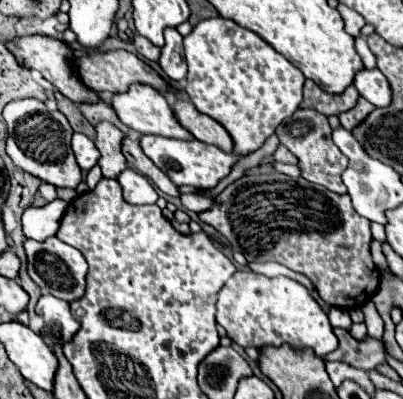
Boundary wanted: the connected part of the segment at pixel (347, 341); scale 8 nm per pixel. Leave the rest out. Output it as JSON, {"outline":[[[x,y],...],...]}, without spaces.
{"outline":[[[335,328],[335,336],[339,340],[339,346],[333,354],[327,354],[325,360],[347,362],[349,366],[355,366],[361,370],[371,370],[371,368],[377,368],[379,364],[385,362],[383,342],[379,342],[375,338],[367,338],[363,342],[357,342],[343,328]]]}

